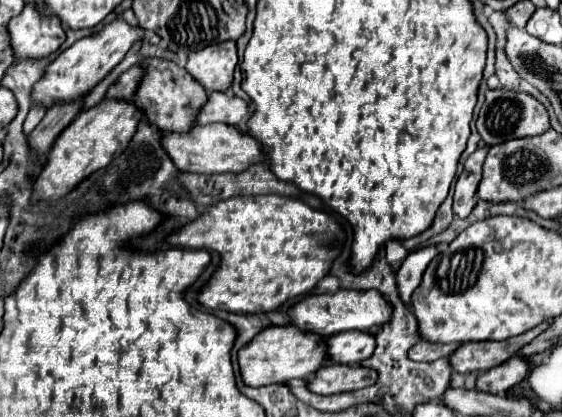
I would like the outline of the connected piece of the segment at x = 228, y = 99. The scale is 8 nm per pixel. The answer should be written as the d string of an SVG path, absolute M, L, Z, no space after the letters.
M211 93L203 105L197 125L209 123L227 123L227 125L245 125L251 117L249 105L233 93Z

